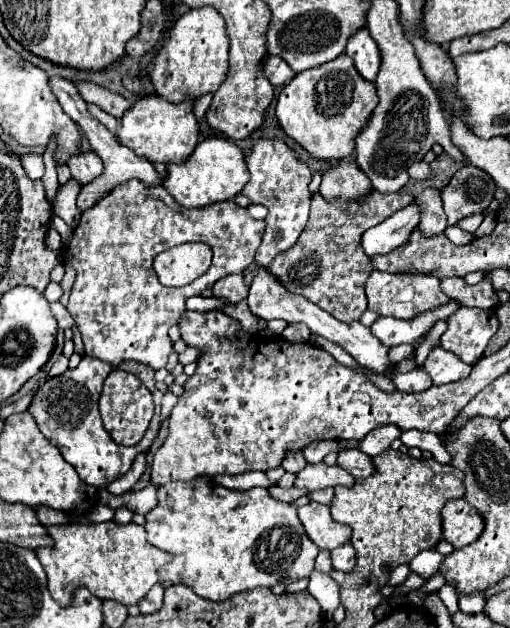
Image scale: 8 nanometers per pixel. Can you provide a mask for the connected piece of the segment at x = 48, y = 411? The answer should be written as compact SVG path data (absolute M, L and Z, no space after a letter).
M82 357L82 363L76 369L68 369L62 377L54 377L48 379L38 393L34 395L34 401L30 405L30 413L38 425L38 429L46 435L46 439L60 449L60 453L64 455L64 459L78 471L80 479L88 485L94 485L98 489L106 487L108 483L112 483L114 479L122 477L132 461L136 459L138 453L148 453L148 449L152 447L152 443L158 437L160 431L160 399L162 393L156 389L154 383L154 369L150 365L138 363L138 361L122 361L120 365L116 365L116 369L122 369L126 373L136 375L138 379L142 379L142 383L150 389L150 393L154 395L154 419L150 423L148 433L144 435L144 439L134 445L134 447L124 447L112 441L112 437L108 435L108 431L102 425L100 413L98 413L98 399L100 399L100 391L104 385L104 379L108 377L108 373L114 369L114 365L108 365L96 357Z

